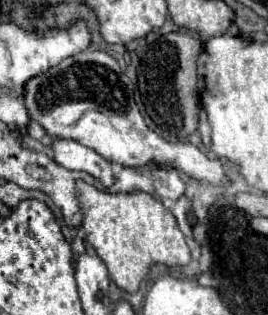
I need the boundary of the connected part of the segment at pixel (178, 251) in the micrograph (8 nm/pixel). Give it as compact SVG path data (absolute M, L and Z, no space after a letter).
M78 181L78 199L84 213L82 229L86 233L86 241L108 265L112 281L122 291L136 293L140 281L156 263L168 267L184 267L190 263L186 237L178 229L174 215L158 199L140 191L110 195L92 185L86 185L84 181Z

